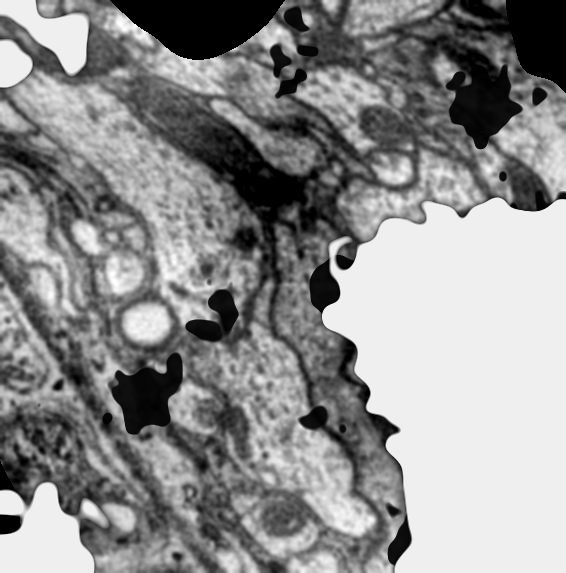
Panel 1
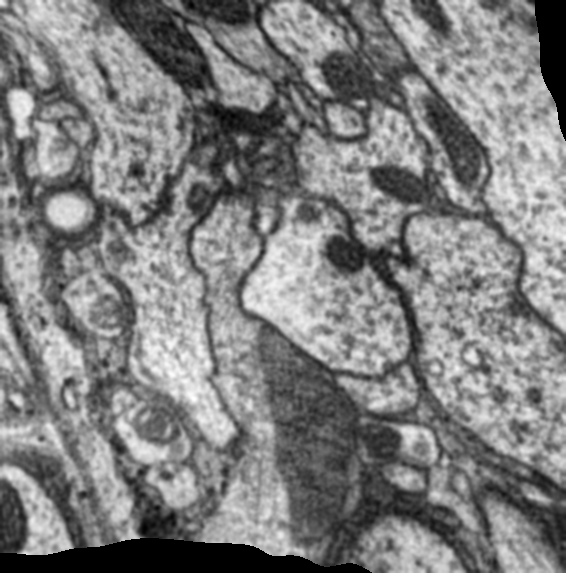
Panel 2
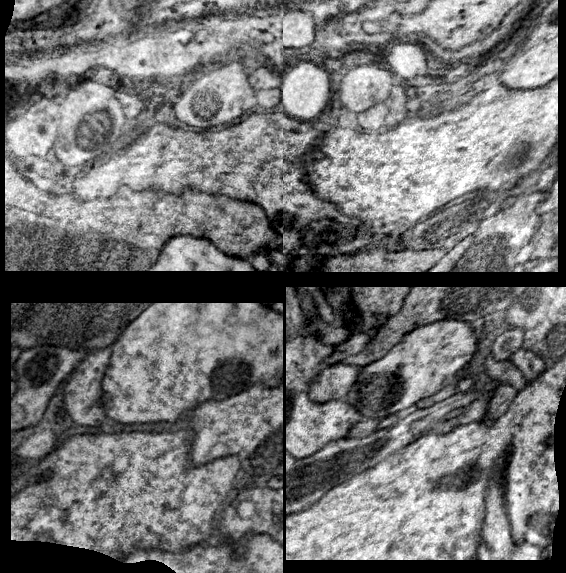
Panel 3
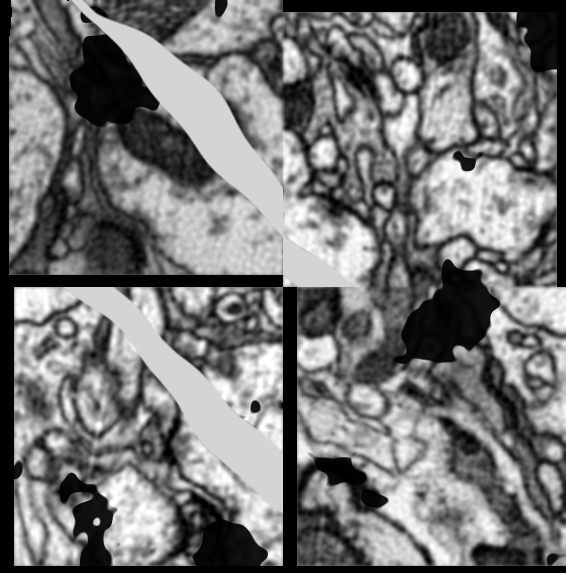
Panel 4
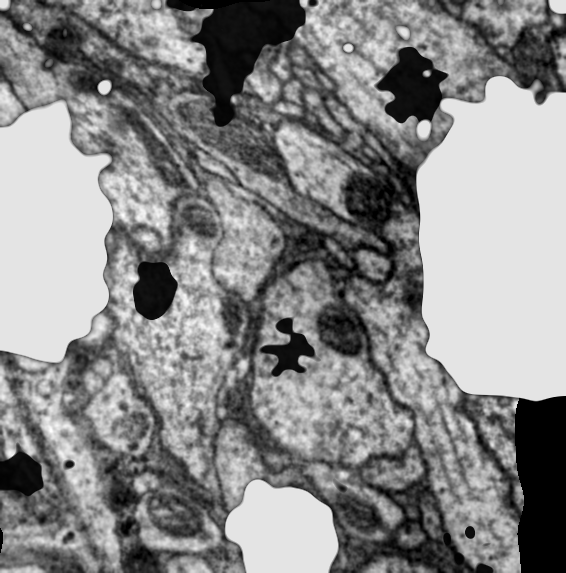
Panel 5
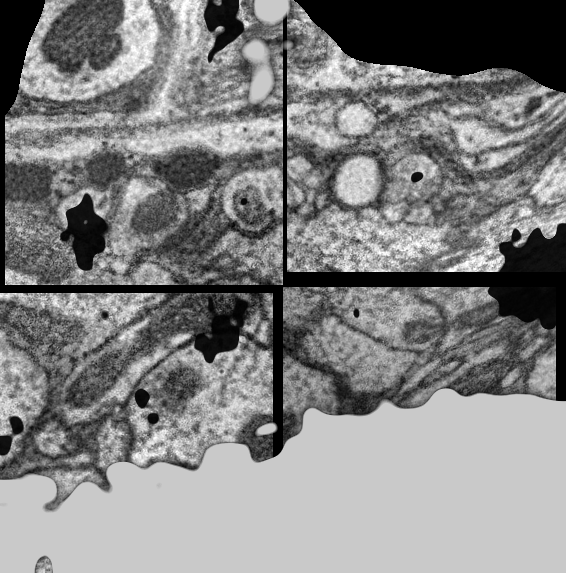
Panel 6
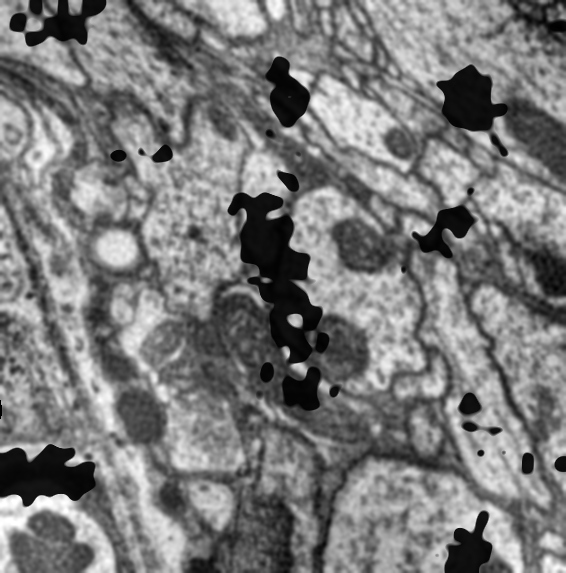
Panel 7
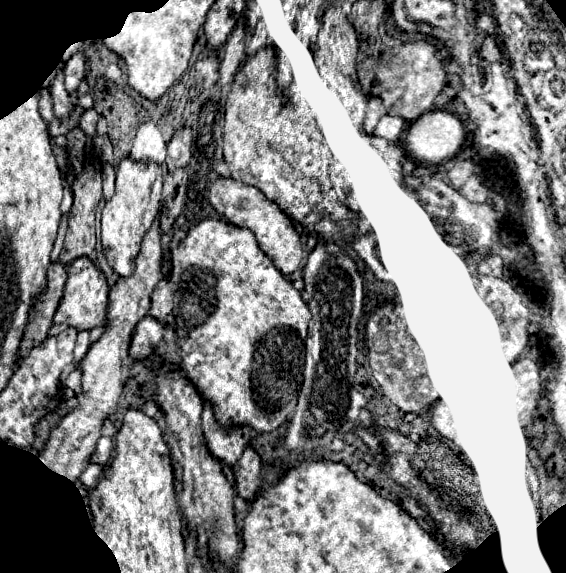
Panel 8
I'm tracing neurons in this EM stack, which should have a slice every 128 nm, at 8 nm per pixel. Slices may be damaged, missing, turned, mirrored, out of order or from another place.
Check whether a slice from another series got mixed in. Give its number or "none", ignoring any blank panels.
4

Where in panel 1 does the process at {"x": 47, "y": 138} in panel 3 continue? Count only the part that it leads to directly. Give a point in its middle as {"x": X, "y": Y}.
{"x": 319, "y": 570}

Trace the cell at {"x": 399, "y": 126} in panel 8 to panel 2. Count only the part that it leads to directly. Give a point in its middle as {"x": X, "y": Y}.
{"x": 81, "y": 131}

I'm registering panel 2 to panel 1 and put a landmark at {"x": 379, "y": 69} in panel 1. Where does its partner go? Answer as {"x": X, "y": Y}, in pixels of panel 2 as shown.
{"x": 349, "y": 14}

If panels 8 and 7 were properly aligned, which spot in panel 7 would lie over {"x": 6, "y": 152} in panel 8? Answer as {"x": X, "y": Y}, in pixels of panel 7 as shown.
{"x": 416, "y": 6}

